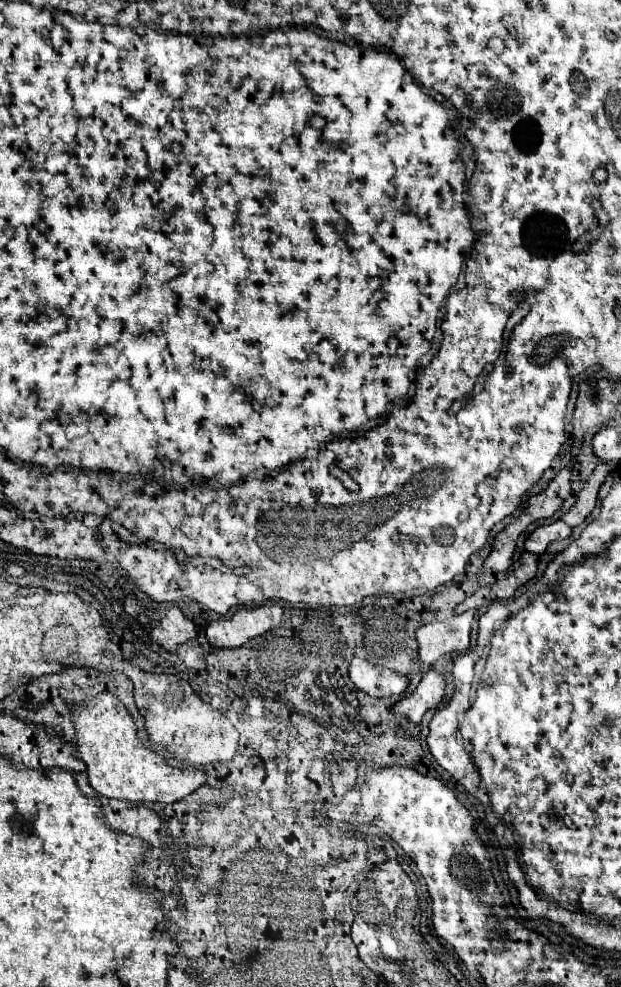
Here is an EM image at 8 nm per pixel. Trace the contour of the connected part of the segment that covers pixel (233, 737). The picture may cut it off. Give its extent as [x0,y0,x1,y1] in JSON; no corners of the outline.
[119,661,239,767]

